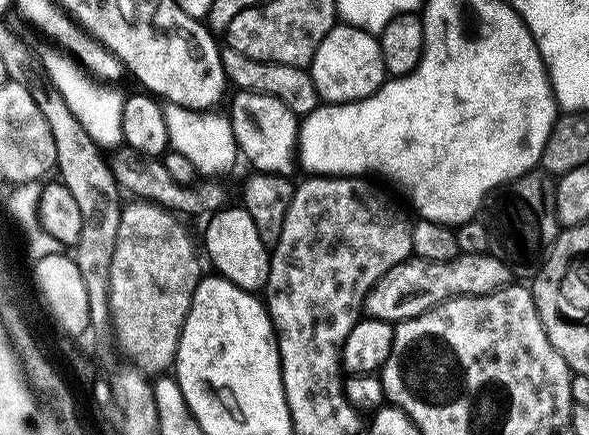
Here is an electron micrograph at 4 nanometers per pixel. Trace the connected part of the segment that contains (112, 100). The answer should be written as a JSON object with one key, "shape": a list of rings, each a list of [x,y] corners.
{"shape":[[[52,49],[42,57],[41,63],[45,66],[44,74],[54,91],[58,91],[63,97],[63,101],[75,113],[75,117],[81,122],[83,129],[87,131],[90,138],[102,149],[113,147],[116,143],[122,142],[123,133],[123,105],[126,101],[124,94],[113,91],[117,89],[109,88],[95,82],[87,74],[84,67],[76,59],[60,50]]]}

